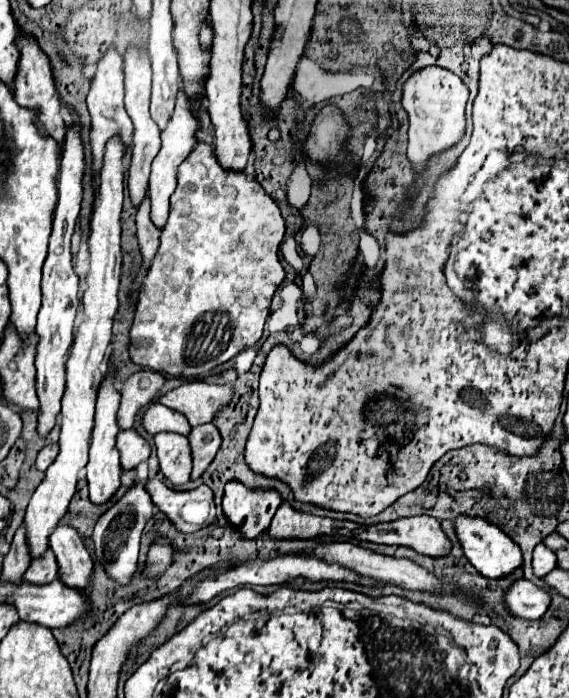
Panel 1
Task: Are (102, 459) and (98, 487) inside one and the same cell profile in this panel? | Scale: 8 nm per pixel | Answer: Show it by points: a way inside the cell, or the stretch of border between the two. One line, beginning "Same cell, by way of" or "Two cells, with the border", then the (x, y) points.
Same cell, by way of (99, 473)

